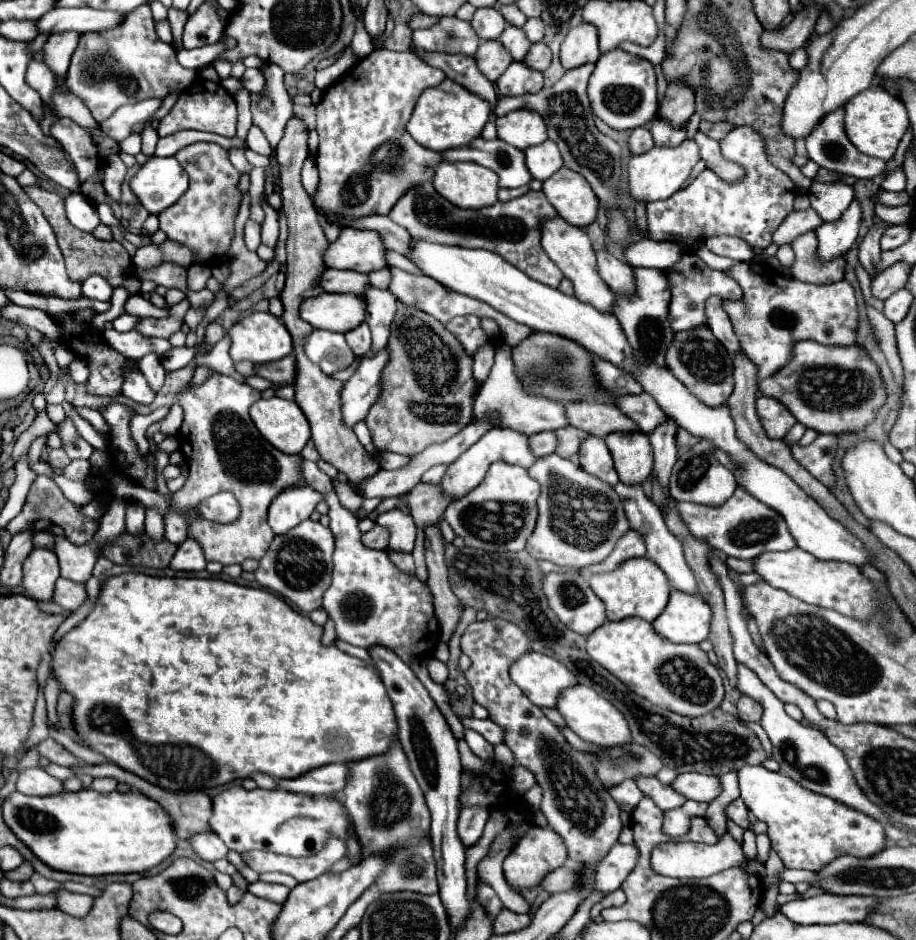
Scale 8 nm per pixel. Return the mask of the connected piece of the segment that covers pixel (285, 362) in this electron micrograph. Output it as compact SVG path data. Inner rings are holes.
M289 354L289 356L281 358L279 362L255 366L255 370L257 370L259 376L263 376L267 380L273 380L275 384L293 384L295 372L297 372L297 362L295 362L295 356Z

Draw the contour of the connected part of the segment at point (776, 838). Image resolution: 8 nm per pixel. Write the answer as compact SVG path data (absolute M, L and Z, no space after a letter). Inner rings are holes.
M743 766L739 770L739 786L747 808L769 826L767 836L771 840L771 848L779 854L785 868L817 872L843 854L863 860L889 846L879 820L873 820L861 810L853 810L843 802L835 802L829 796L805 790L799 782L793 782L789 776L785 778L781 772L771 772L763 766Z

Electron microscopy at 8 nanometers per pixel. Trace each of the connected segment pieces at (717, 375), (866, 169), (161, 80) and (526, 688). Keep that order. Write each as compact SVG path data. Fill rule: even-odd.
M707 326L677 332L667 354L667 366L677 378L681 378L681 382L685 382L685 388L707 406L723 406L733 392L733 358L725 354L725 348L713 338L713 332Z
M837 108L833 112L829 112L827 116L821 118L821 122L811 130L811 134L807 136L807 154L813 162L817 162L821 168L833 170L833 172L841 172L841 174L849 174L855 178L875 178L885 174L887 164L883 160L875 160L863 152L859 152L851 140L845 134L845 124L843 124L843 116L845 116L845 108Z
M145 4L135 8L117 30L81 34L67 72L67 88L85 102L97 122L103 122L123 104L165 98L169 90L183 90L195 78L195 70L185 70L177 62L173 46L159 40L151 8Z
M533 650L517 658L511 664L509 674L531 702L549 708L555 708L559 690L577 684L573 674L569 674L569 670L561 666L561 662Z

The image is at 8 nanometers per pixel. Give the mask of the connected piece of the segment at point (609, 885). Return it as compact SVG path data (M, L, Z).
M617 844L613 850L603 858L601 866L597 868L595 888L603 892L613 892L621 886L621 882L629 876L633 866L639 860L639 848L635 844Z

